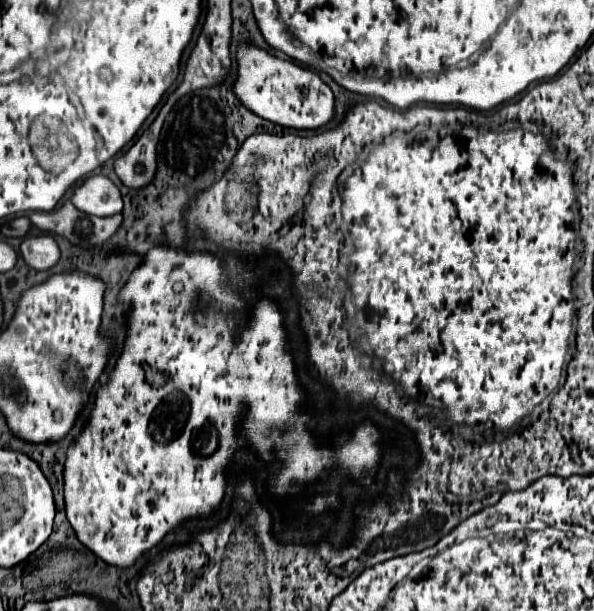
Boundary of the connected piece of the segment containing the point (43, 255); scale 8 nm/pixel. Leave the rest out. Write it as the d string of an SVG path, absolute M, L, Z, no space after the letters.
M36 235L36 237L24 237L20 245L20 255L26 261L26 265L38 271L46 271L58 263L60 249L52 235Z

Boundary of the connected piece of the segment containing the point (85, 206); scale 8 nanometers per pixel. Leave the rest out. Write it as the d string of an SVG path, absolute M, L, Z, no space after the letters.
M104 175L88 177L80 187L74 189L70 201L80 211L98 217L106 217L122 211L120 189Z

